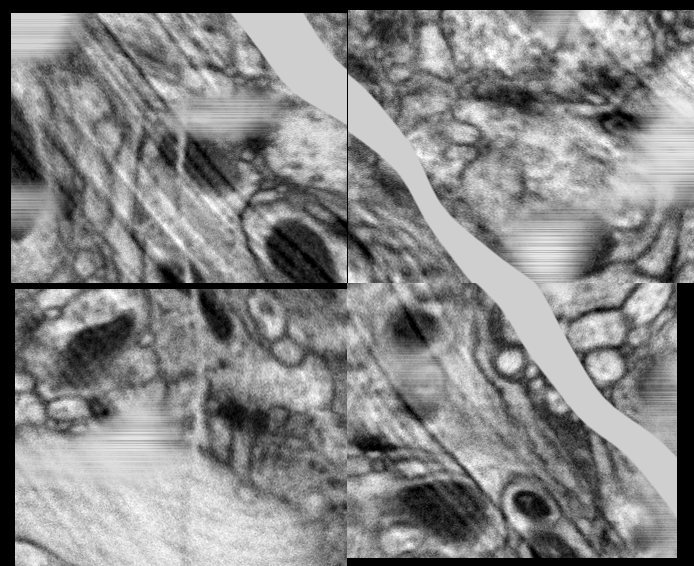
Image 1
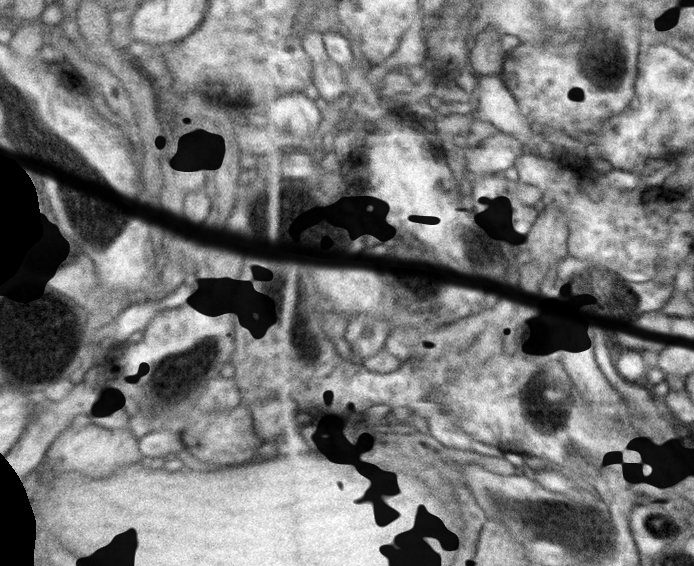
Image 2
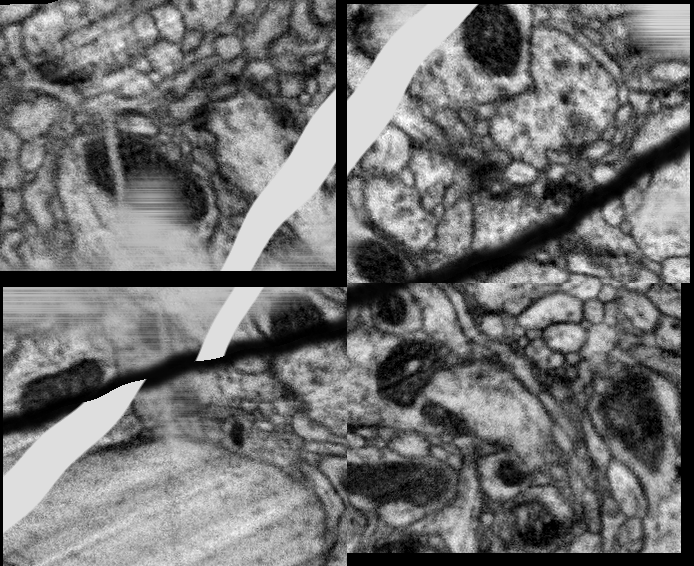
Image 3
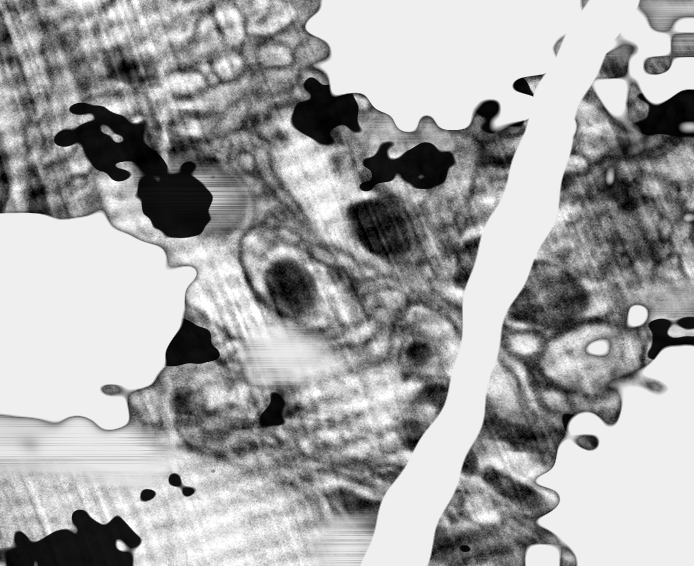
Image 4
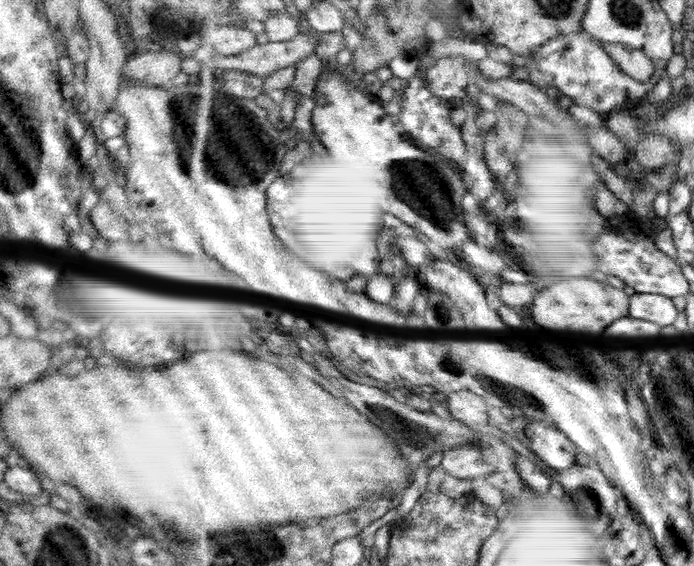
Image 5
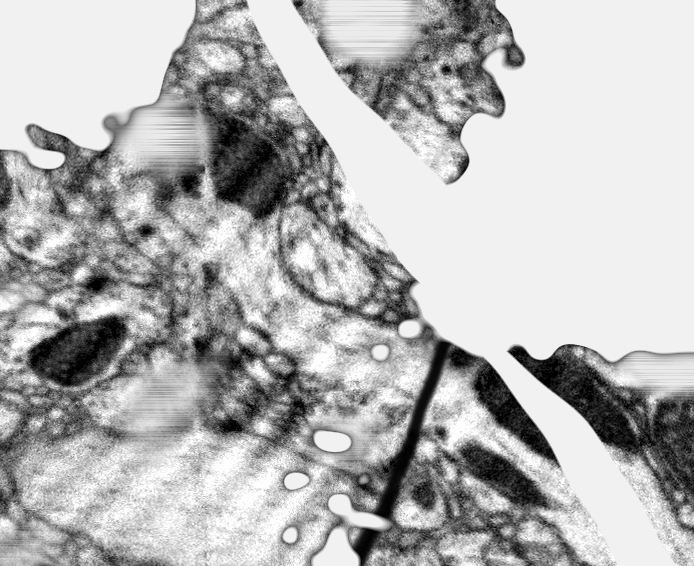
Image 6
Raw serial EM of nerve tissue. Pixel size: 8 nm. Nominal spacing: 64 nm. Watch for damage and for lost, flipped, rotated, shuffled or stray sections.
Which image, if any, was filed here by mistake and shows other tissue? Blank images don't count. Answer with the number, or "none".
none

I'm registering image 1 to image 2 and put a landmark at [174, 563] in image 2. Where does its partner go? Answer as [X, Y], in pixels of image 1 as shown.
[67, 522]

